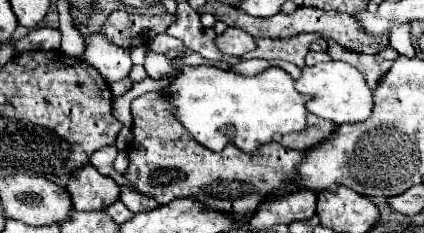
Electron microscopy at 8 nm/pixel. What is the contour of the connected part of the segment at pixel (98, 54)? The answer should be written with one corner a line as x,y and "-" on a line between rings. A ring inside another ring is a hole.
104,33
90,35
88,47
84,51
84,61
94,65
108,83
128,77
132,69
130,51
114,45

